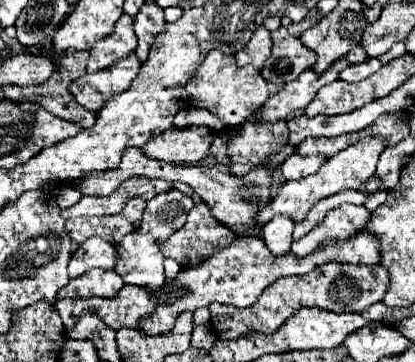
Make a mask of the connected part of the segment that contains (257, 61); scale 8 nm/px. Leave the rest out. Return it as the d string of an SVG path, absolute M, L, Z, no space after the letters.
M258 26L250 42L242 52L236 54L236 64L238 66L254 66L256 70L262 70L268 56L272 52L272 42L270 42L270 32L264 26Z

